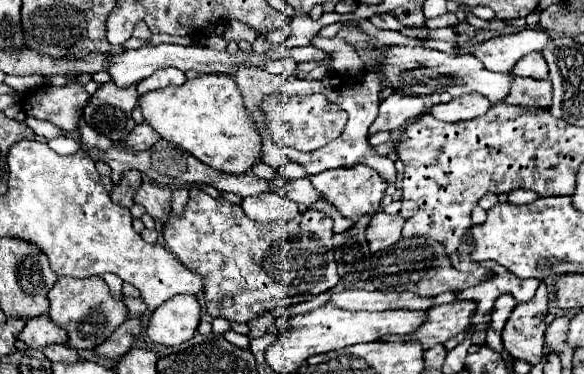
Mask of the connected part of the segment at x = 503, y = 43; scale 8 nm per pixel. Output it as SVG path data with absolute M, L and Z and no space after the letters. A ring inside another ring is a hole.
M521 30L513 34L495 36L487 42L481 42L479 46L469 48L469 52L479 58L485 68L493 72L511 72L517 60L529 52L539 52L551 42L551 38L543 30Z

